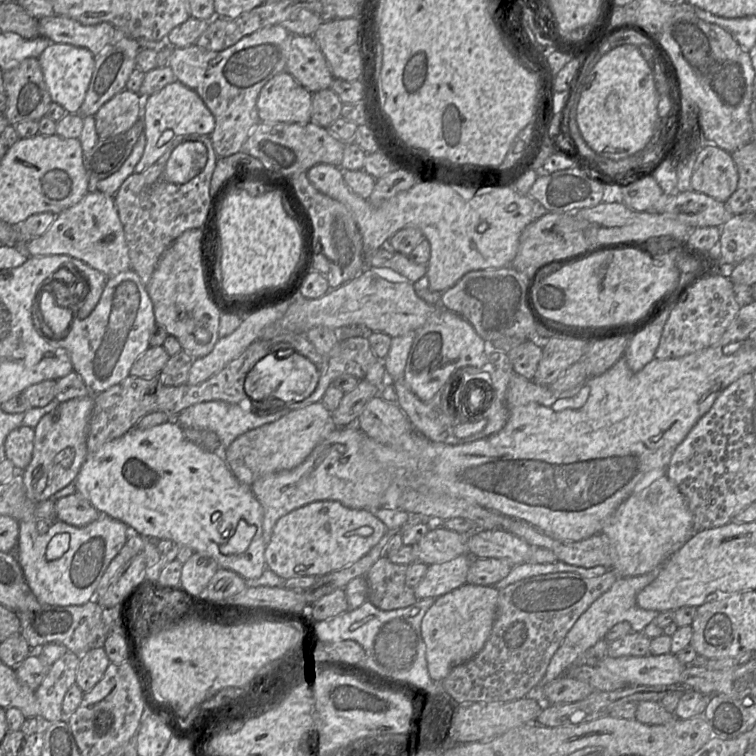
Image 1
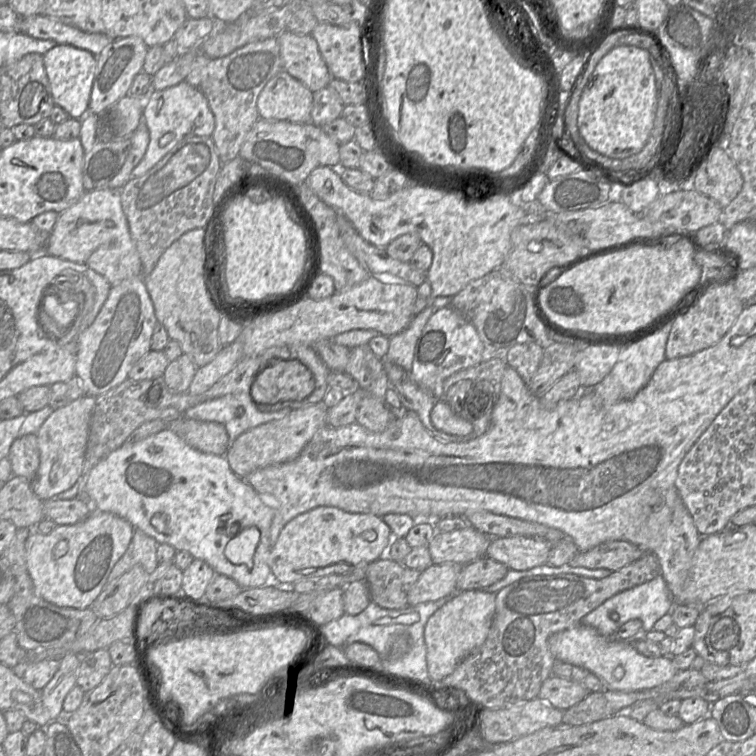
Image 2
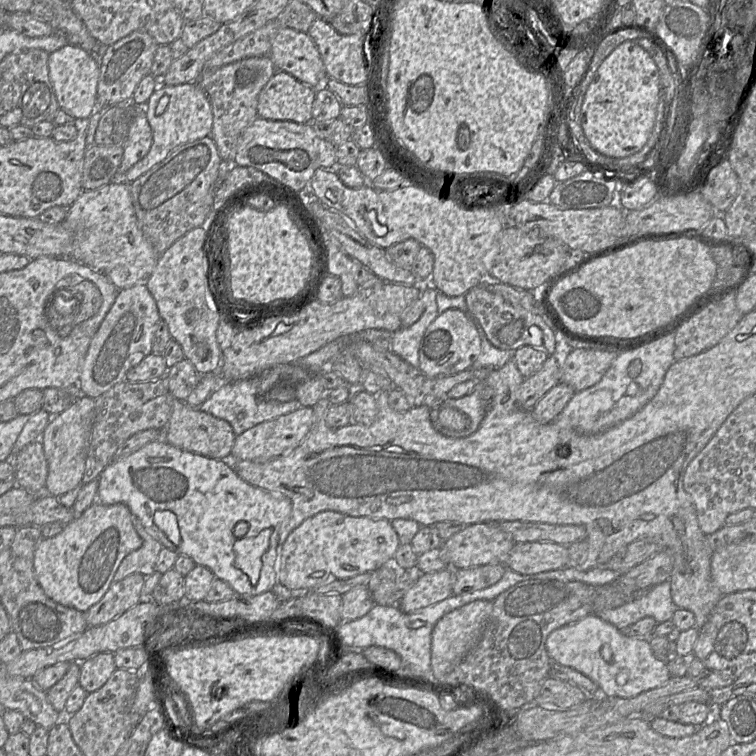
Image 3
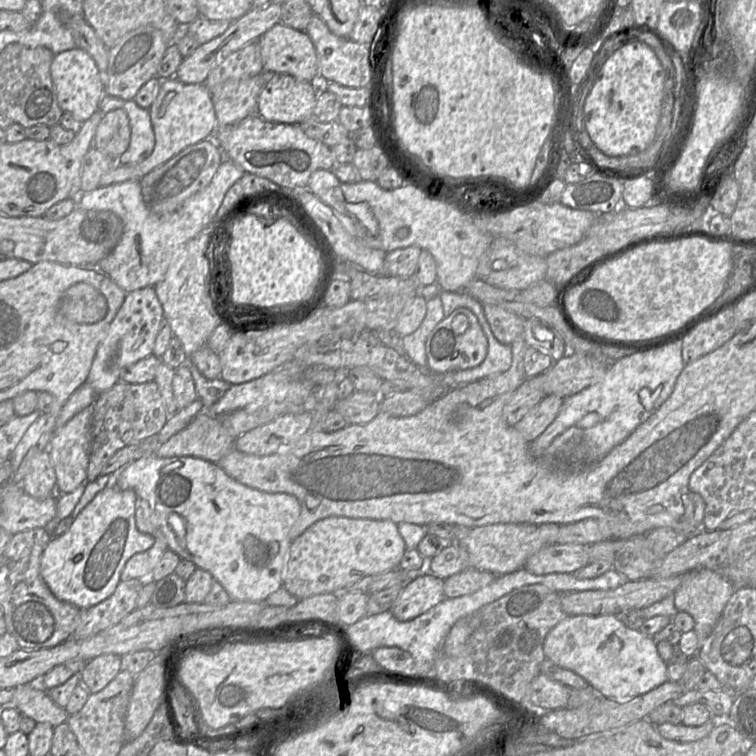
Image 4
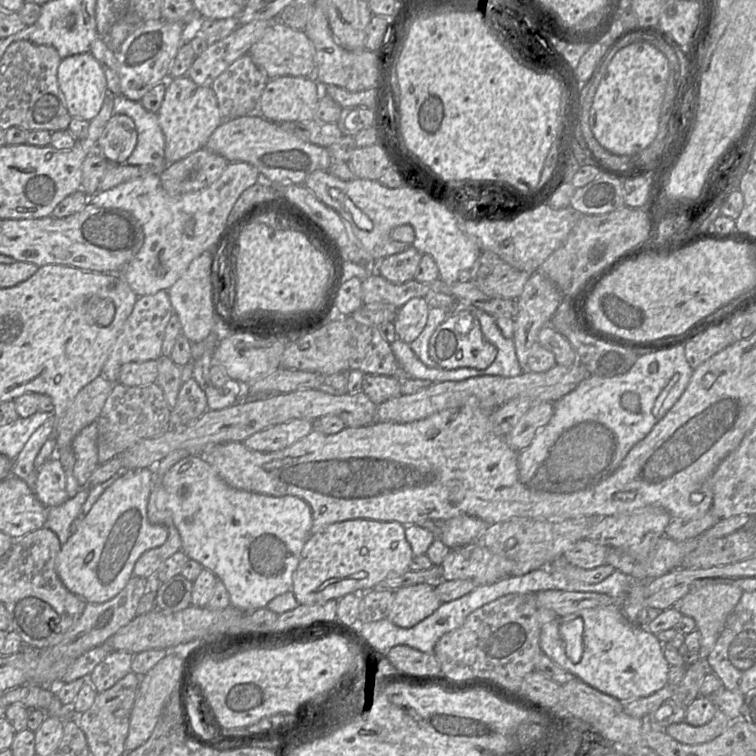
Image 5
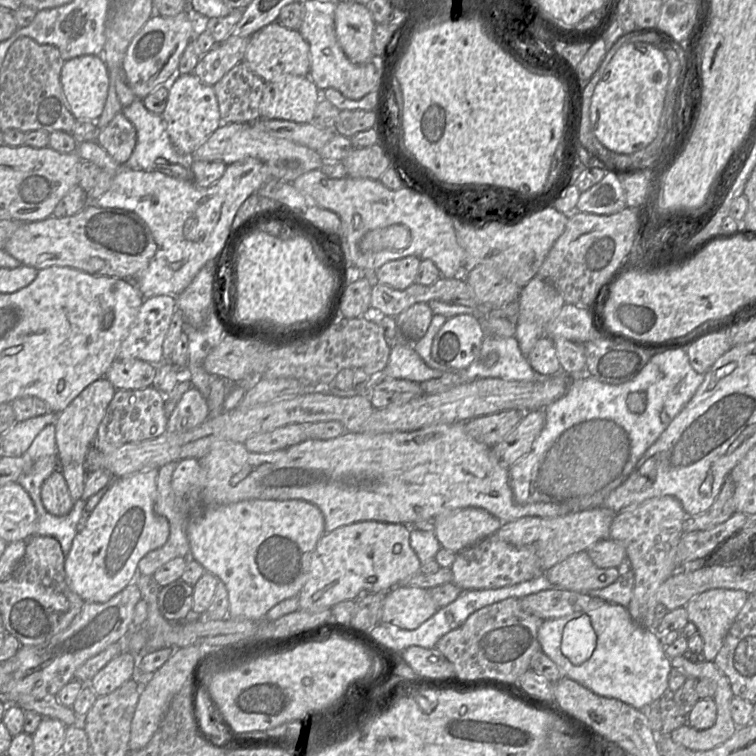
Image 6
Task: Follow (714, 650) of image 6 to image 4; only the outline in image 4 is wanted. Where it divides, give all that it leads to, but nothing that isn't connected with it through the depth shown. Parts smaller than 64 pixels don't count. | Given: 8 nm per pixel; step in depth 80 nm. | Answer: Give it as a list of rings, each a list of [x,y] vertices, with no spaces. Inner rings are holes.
[[[698,568],[684,575],[684,580],[673,593],[674,602],[678,611],[686,612],[693,617],[699,650],[717,624],[727,602],[736,588],[717,571],[709,568]]]

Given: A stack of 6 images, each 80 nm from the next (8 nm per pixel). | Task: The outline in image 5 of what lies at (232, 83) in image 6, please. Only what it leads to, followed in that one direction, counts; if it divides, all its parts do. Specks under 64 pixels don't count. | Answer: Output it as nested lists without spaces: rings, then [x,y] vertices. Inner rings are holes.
[[[248,53],[235,60],[211,85],[222,119],[231,120],[258,112],[260,97],[268,80]]]

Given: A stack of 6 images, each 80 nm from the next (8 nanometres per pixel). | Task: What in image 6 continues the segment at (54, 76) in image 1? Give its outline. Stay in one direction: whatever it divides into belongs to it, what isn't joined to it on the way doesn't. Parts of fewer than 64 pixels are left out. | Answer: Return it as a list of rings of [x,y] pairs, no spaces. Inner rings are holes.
[[[86,55],[65,61],[60,81],[76,120],[97,121],[108,96],[109,71],[102,56]]]

